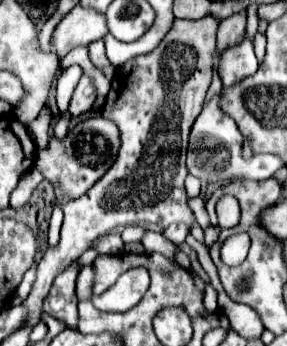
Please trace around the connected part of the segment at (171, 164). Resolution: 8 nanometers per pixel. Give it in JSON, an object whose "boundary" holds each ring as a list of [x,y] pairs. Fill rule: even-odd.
{"boundary":[[[202,17],[196,21],[176,19],[152,53],[132,59],[128,75],[120,69],[114,83],[118,95],[108,95],[102,107],[102,115],[112,119],[120,129],[120,157],[84,197],[62,205],[64,225],[60,241],[44,253],[38,263],[32,291],[24,301],[32,317],[38,317],[40,301],[48,295],[56,273],[60,273],[72,257],[78,257],[92,247],[98,237],[120,231],[128,225],[166,229],[180,221],[186,225],[192,223],[194,215],[186,205],[184,191],[184,179],[188,175],[186,147],[190,129],[202,111],[202,101],[216,69],[218,25],[220,21],[214,17]]]}

